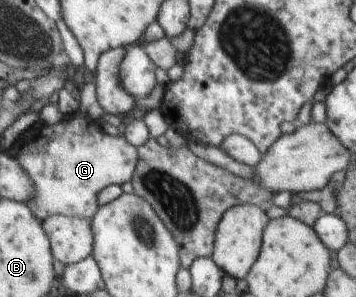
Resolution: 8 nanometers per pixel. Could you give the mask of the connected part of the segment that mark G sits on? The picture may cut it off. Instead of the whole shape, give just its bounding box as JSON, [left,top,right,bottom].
[16,113,137,221]

